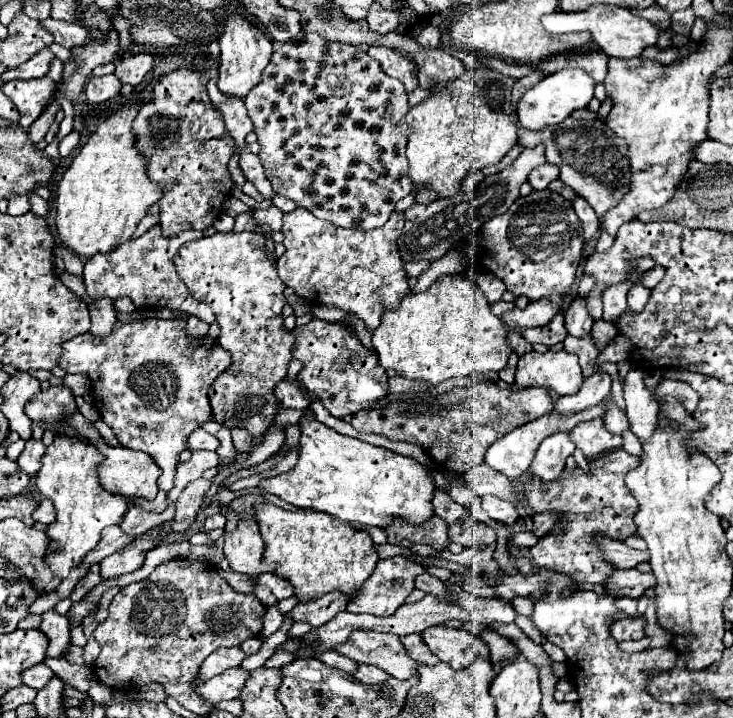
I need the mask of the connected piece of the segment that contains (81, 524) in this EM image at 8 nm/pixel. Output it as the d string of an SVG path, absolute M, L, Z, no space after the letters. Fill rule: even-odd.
M57 437L53 447L47 447L43 459L43 467L37 473L37 489L53 501L55 505L55 521L47 525L49 545L45 551L45 565L57 579L67 579L69 571L81 567L85 555L95 549L101 539L101 531L109 525L119 525L123 513L127 511L127 497L113 495L99 485L95 477L95 465L99 463L99 451L93 445L85 445L85 441L71 437Z

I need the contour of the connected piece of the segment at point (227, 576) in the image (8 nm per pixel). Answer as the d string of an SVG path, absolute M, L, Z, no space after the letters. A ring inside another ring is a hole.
M231 569L227 571L219 570L219 574L237 592L245 593L245 594L254 593L252 580L248 575L237 573Z

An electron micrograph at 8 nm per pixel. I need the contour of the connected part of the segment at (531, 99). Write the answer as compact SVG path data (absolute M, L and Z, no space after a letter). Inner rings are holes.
M579 67L561 69L553 75L547 75L519 99L519 103L517 103L519 123L521 123L521 127L533 129L533 131L543 129L545 125L557 125L563 119L567 119L573 111L585 109L587 103L593 99L593 89L595 89L593 77Z

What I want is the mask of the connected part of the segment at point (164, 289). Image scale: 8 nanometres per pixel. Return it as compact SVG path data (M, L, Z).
M159 225L151 227L147 233L143 233L137 239L129 239L115 253L97 253L90 257L84 265L83 281L89 297L107 297L107 299L117 299L117 297L131 297L133 303L141 307L167 307L173 311L185 311L189 315L199 317L201 321L213 323L215 315L209 305L195 301L189 289L185 287L183 279L179 277L173 257L177 255L179 247L185 241L193 241L203 237L201 231L188 230L175 235L175 237L163 237Z

